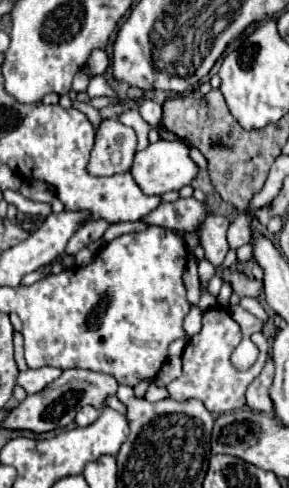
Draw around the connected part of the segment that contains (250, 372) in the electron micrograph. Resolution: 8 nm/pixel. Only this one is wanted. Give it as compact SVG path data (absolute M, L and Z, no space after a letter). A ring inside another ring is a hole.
M212 307L204 313L202 323L204 323L202 331L196 333L188 341L188 345L182 353L182 377L174 379L166 389L170 391L170 397L176 401L186 401L192 397L200 399L206 405L206 409L216 415L242 409L246 405L246 399L244 399L246 387L260 375L260 371L268 359L268 341L262 333L254 333L252 341L258 345L260 357L250 369L238 371L230 363L230 355L232 355L234 347L242 341L242 333L240 333L240 327L236 325L236 321L232 321L230 313L224 307Z

